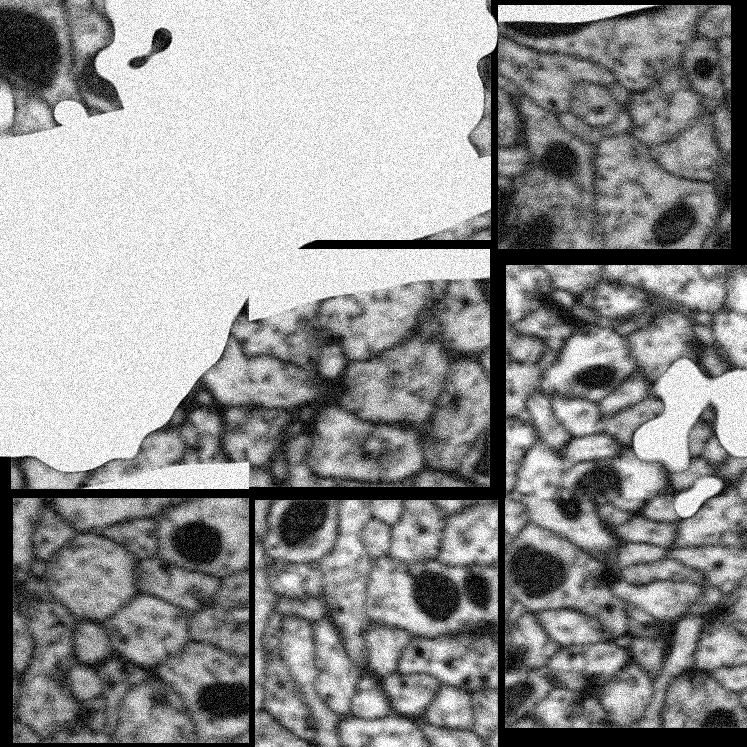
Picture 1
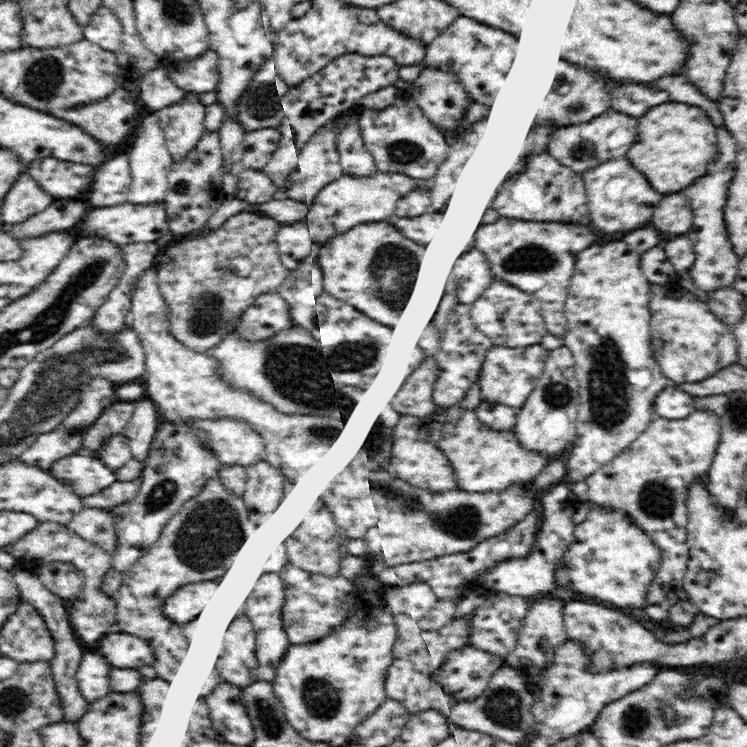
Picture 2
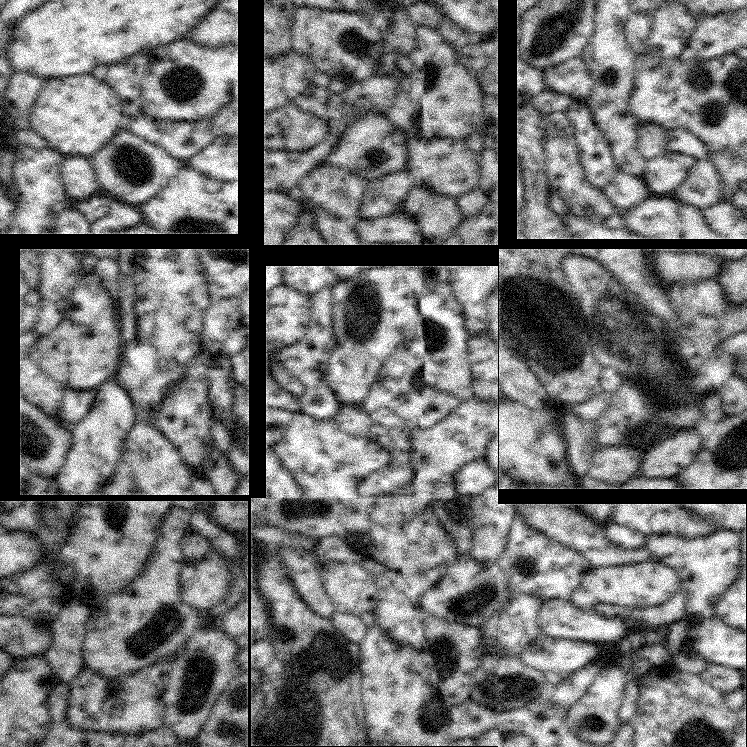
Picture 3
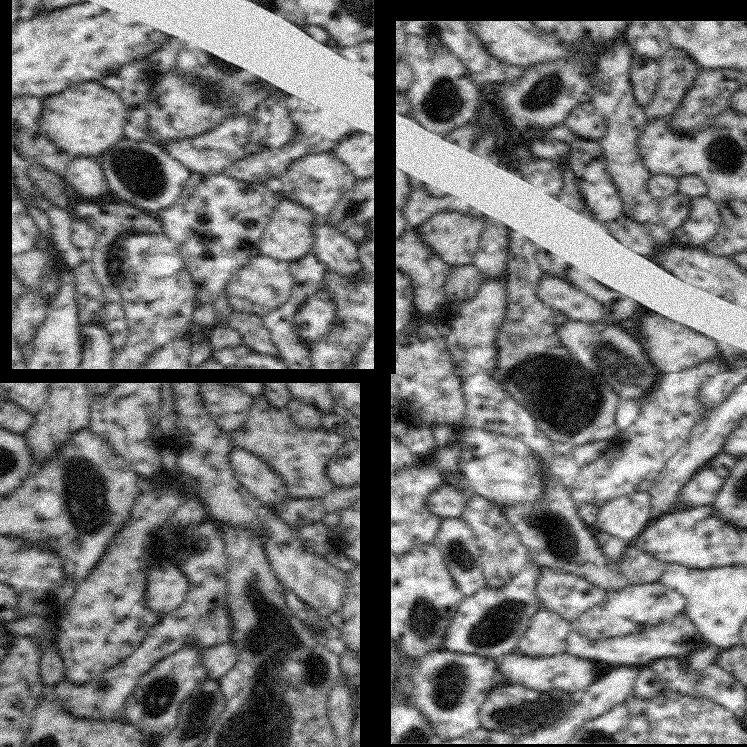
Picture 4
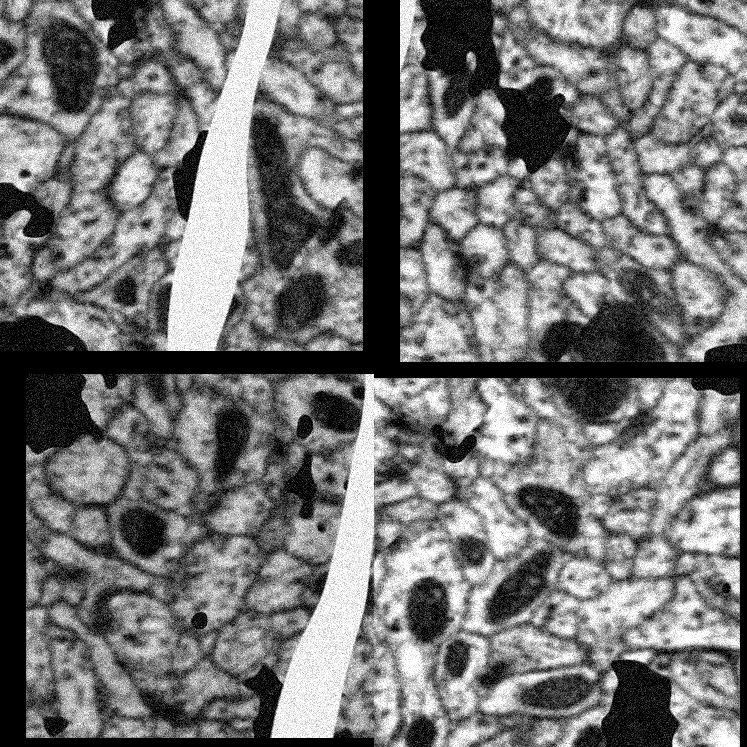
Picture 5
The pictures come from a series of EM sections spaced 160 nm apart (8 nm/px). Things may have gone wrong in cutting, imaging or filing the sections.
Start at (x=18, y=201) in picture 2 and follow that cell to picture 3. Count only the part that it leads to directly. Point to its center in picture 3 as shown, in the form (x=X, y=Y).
(x=704, y=188)

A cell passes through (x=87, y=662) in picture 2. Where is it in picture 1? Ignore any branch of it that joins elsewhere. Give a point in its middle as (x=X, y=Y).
(x=626, y=696)

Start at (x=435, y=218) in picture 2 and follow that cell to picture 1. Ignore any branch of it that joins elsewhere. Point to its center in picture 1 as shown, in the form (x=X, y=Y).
(x=597, y=446)

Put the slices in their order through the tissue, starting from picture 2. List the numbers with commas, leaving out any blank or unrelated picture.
2, 1, 3, 4, 5

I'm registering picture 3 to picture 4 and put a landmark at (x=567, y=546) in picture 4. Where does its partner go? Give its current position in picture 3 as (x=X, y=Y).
(x=553, y=519)

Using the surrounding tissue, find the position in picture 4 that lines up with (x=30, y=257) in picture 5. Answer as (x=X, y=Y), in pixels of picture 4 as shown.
(x=46, y=670)

